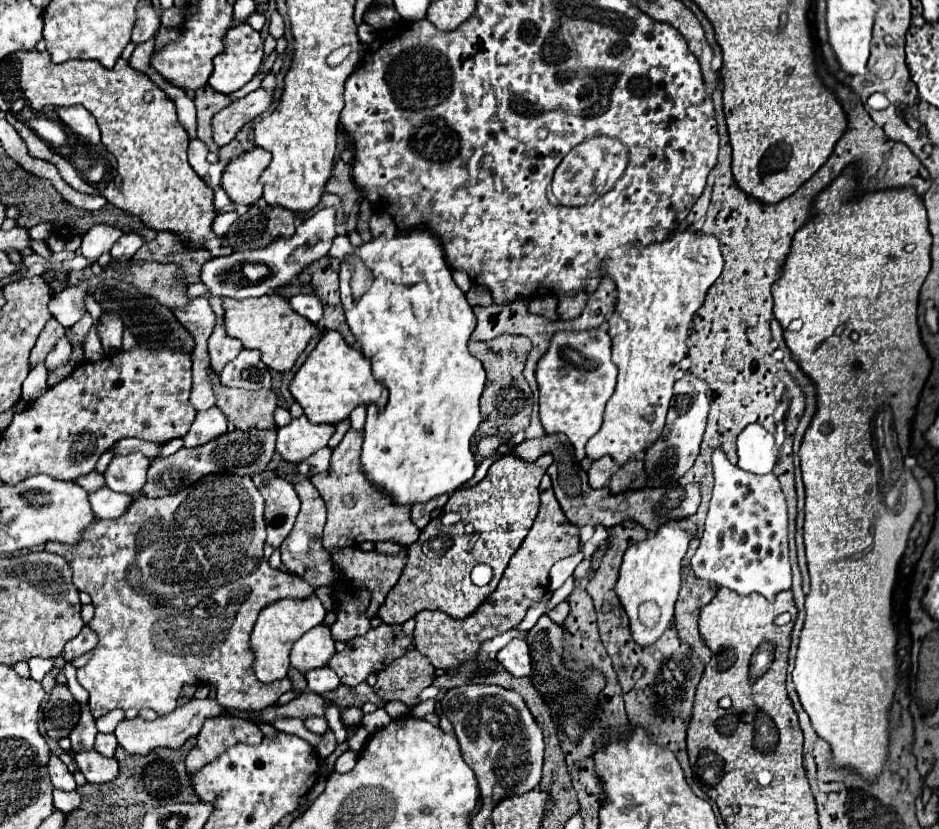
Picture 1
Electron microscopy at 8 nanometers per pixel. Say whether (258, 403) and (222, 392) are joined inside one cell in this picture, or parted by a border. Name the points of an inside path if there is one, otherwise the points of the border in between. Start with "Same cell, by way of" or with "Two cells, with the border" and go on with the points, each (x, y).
Same cell, by way of (240, 398)

